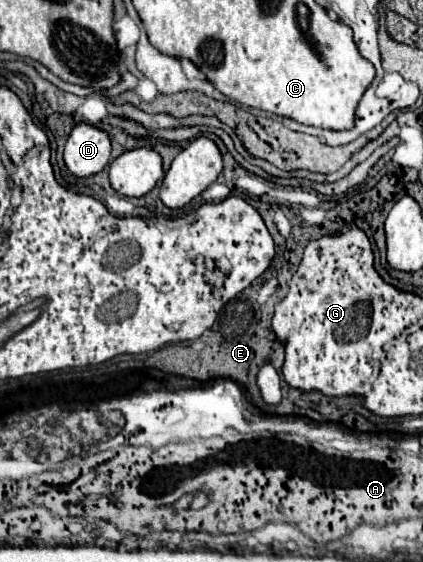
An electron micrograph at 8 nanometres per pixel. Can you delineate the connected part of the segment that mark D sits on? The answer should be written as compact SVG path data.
M77 123L65 143L65 165L75 177L89 177L99 173L111 157L111 139L87 123Z

